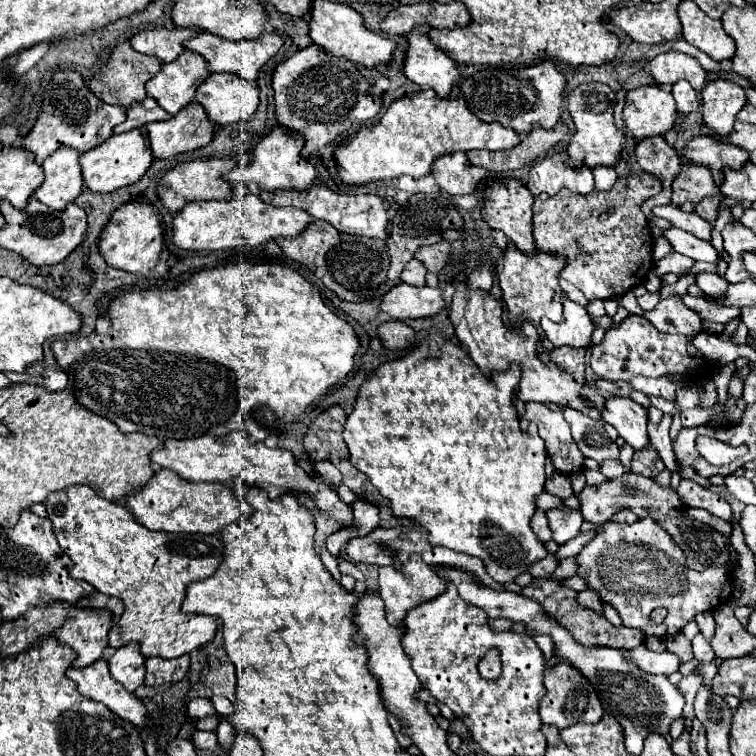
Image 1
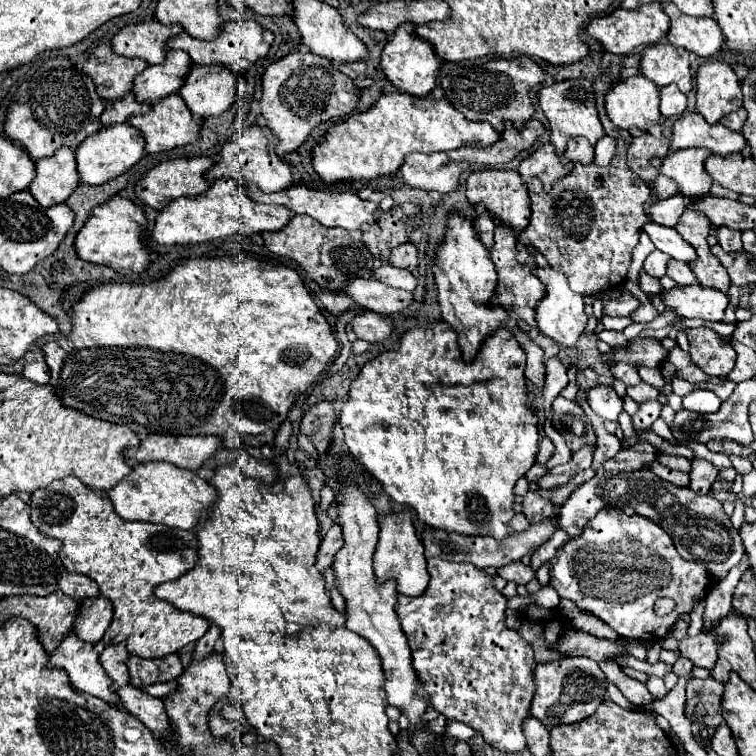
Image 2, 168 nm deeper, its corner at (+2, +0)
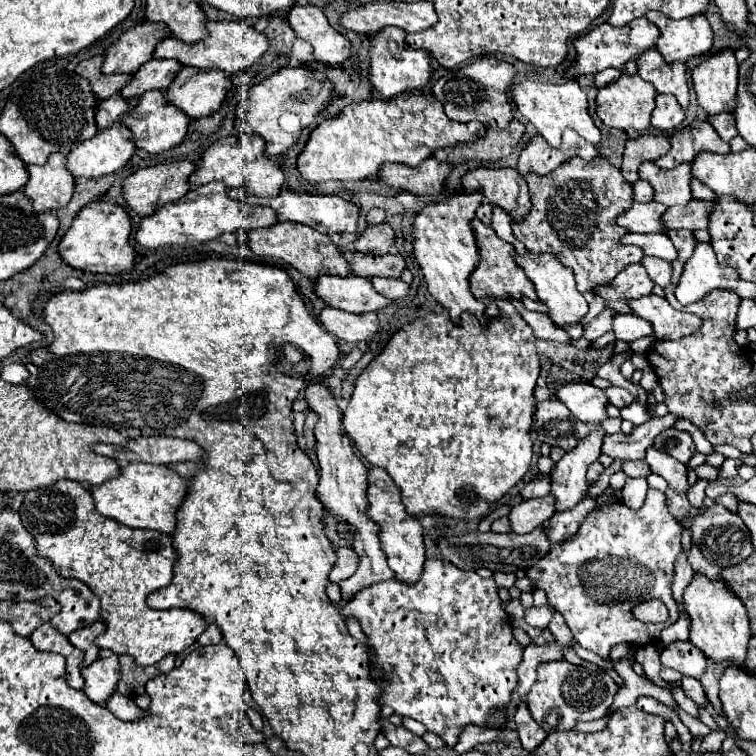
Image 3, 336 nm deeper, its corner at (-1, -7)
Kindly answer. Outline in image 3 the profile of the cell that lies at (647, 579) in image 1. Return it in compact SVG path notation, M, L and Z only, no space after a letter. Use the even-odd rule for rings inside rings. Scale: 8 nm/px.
M651 490L647 492L645 504L639 510L629 510L627 506L623 506L621 502L615 502L611 506L603 506L595 512L591 512L585 522L581 524L577 534L605 534L605 536L617 536L617 538L607 538L605 542L617 542L617 558L613 556L611 560L591 560L593 554L601 554L599 550L585 550L585 554L579 552L579 542L573 540L567 546L567 554L565 554L565 544L553 544L549 554L545 554L545 558L541 558L535 566L527 568L527 576L531 580L535 580L537 588L545 590L549 604L563 614L567 626L571 628L575 640L587 648L593 650L601 656L609 656L611 646L625 642L633 648L641 648L647 644L655 644L661 638L661 630L667 624L673 624L679 620L679 612L677 612L677 602L671 596L671 584L673 584L673 576L675 576L675 560L681 554L681 526L669 516L667 510L667 500L665 494L659 490ZM647 600L661 600L667 608L669 608L669 620L667 624L645 624L641 620L637 620L633 616L633 608L641 602Z

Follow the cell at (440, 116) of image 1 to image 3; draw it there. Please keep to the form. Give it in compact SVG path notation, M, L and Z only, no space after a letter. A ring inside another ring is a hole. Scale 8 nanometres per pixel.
M407 94L393 100L365 100L349 104L337 118L319 124L297 158L297 170L307 182L329 180L365 180L375 178L385 162L401 162L419 166L433 156L433 150L449 148L461 142L479 140L485 136L485 126L479 122L461 124L443 112L441 102L423 94Z

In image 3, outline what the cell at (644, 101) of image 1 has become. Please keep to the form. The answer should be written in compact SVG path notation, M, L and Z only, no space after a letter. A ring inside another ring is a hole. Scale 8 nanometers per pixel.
M623 74L613 84L599 88L599 92L597 92L597 116L609 128L617 128L617 130L625 130L625 132L633 128L635 132L643 132L649 128L653 102L655 102L657 94L659 92L649 82L645 82L643 78Z

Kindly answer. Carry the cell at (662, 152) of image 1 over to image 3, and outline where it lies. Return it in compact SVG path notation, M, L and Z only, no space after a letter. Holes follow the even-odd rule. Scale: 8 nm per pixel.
M643 134L643 136L627 140L627 146L623 152L623 164L621 164L621 172L625 180L635 184L639 180L639 166L647 160L655 162L667 152L669 152L669 142L665 136Z

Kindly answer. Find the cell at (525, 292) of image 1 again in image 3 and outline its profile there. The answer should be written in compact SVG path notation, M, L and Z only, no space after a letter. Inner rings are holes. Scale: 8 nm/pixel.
M473 220L473 230L477 236L477 246L481 252L481 264L475 268L473 276L471 276L471 294L481 300L485 304L485 314L489 318L495 318L499 314L497 304L493 304L495 300L521 300L521 298L537 298L535 286L533 282L529 282L529 278L525 276L525 272L521 270L521 266L515 262L515 246L501 240L495 230L491 226L485 226L481 220Z

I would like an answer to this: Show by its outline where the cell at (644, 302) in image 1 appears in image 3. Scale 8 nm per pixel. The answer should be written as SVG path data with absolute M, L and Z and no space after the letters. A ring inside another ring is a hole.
M607 308L605 312L601 312L597 318L593 318L589 324L585 324L585 334L583 338L587 340L597 340L599 336L603 336L605 332L611 330L613 326L613 318L615 318L615 310L613 308Z

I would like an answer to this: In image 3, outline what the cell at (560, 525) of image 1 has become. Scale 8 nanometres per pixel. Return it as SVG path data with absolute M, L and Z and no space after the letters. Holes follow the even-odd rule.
M543 496L543 498L533 498L533 500L523 500L521 504L513 506L509 520L511 520L511 532L515 534L527 534L535 530L539 524L549 520L553 516L553 496Z

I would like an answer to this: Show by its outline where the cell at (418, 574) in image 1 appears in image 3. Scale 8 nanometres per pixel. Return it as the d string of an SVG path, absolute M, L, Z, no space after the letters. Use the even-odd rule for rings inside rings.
M371 468L369 470L369 490L367 490L367 498L369 498L369 518L373 522L377 522L381 526L381 546L387 554L387 562L391 566L391 570L395 572L395 578L399 582L417 582L423 574L423 564L425 564L425 544L423 544L423 528L419 524L417 518L409 516L405 506L401 504L401 496L399 496L399 488L393 484L393 480L387 476L385 470L381 468Z

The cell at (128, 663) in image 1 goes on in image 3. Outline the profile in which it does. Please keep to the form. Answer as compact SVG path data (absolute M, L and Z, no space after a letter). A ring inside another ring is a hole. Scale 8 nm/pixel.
M115 654L107 656L107 658L99 658L99 660L95 660L91 666L87 666L83 670L83 676L85 676L83 692L95 704L103 704L115 692L117 682L121 678L121 674L119 674L119 658Z

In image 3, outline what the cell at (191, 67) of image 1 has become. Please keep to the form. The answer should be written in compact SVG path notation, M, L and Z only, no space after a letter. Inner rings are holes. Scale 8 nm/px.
M149 60L135 74L133 82L121 90L123 98L139 98L149 90L167 90L177 72L181 70L181 62L177 60Z

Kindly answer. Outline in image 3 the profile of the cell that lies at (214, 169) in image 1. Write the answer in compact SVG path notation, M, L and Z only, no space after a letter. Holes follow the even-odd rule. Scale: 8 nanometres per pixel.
M169 162L169 164L157 164L151 168L143 168L137 170L135 174L131 174L125 184L123 184L123 196L127 200L127 204L141 216L149 216L155 214L163 204L173 202L177 198L183 198L189 192L189 176L191 172L195 172L195 164L193 162Z

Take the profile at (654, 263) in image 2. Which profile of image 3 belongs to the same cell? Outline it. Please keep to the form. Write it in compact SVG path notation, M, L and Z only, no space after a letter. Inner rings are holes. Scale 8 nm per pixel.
M633 264L615 276L615 280L607 286L595 288L595 292L605 300L621 300L621 298L641 298L651 294L655 282L649 278L645 266Z

